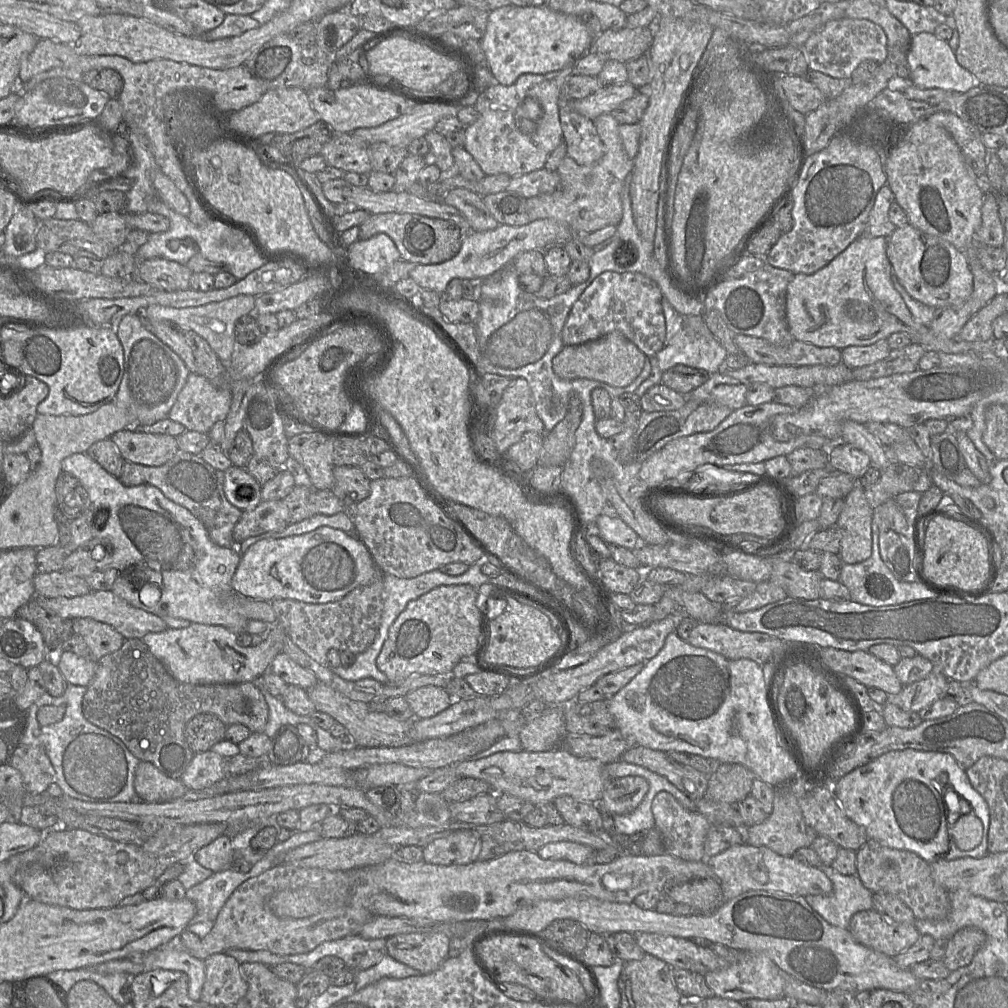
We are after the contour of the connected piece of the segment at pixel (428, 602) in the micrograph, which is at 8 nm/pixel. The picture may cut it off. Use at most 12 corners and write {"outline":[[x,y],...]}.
{"outline":[[470,585],[408,602],[376,665],[390,683],[451,678],[486,618]]}

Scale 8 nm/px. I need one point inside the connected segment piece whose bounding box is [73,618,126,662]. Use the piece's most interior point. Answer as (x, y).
(102, 639)

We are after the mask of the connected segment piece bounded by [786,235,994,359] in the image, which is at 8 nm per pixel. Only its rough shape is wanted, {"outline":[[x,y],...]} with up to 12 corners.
{"outline":[[861,235],[786,291],[794,340],[869,346],[905,333],[926,351],[939,338],[894,288],[887,238]]}

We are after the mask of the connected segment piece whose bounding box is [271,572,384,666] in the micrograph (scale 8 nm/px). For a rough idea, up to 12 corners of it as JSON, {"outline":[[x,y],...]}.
{"outline":[[383,574],[338,601],[276,599],[277,623],[326,666],[357,655],[381,623]]}

